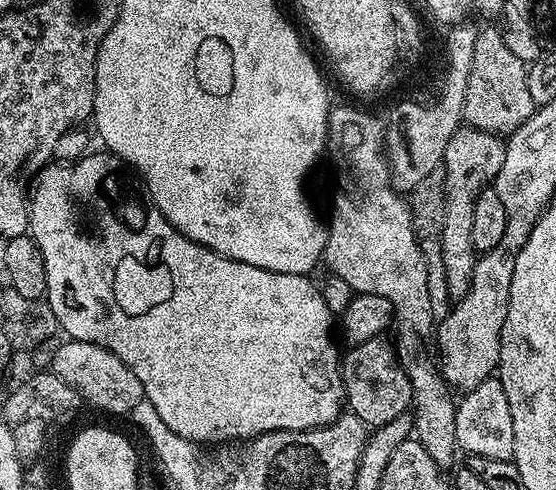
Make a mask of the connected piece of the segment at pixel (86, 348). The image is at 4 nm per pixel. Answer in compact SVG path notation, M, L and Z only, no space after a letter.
M67 339L63 344L60 342L55 348L52 368L54 374L60 375L70 387L75 388L86 402L88 399L93 406L100 407L111 415L126 416L133 409L133 405L144 399L141 381L133 377L125 361L121 361L101 345L76 339Z

